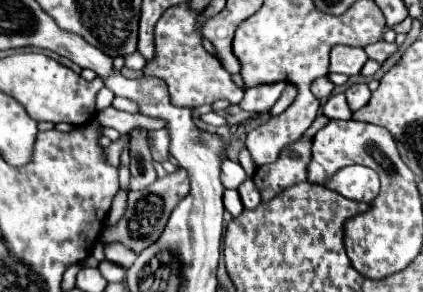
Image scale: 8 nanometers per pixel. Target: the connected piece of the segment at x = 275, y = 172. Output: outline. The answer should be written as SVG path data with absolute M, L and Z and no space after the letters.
M318 115L296 143L290 143L280 151L274 163L262 165L256 169L252 179L262 195L262 201L268 201L270 197L274 197L278 191L282 191L282 187L290 187L306 181L308 163L312 159L312 153L310 153L312 139L326 123L328 119L324 119L324 115Z

